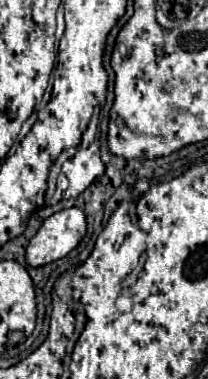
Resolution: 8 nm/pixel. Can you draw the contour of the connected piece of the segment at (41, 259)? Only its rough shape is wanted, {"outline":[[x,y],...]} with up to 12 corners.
{"outline":[[78,207],[48,217],[30,239],[30,267],[66,257],[86,235]]}

